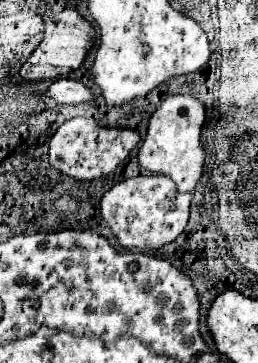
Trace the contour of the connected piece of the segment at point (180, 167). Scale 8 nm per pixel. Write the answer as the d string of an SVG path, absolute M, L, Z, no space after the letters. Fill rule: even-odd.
M172 95L156 109L148 123L148 133L138 151L140 167L168 175L180 193L190 193L202 177L204 147L200 143L200 131L206 123L206 105L194 95Z

